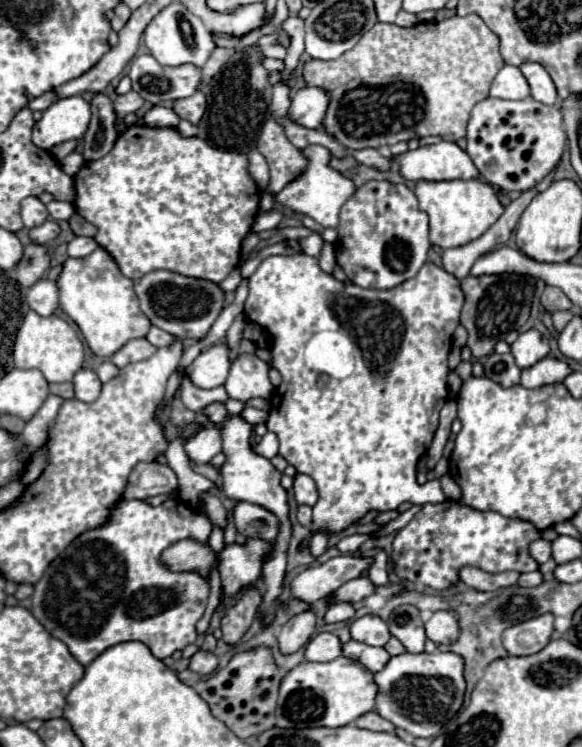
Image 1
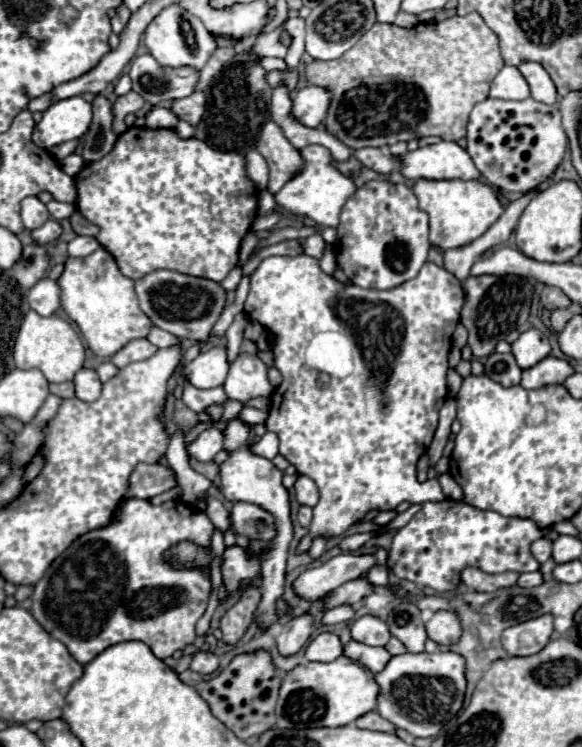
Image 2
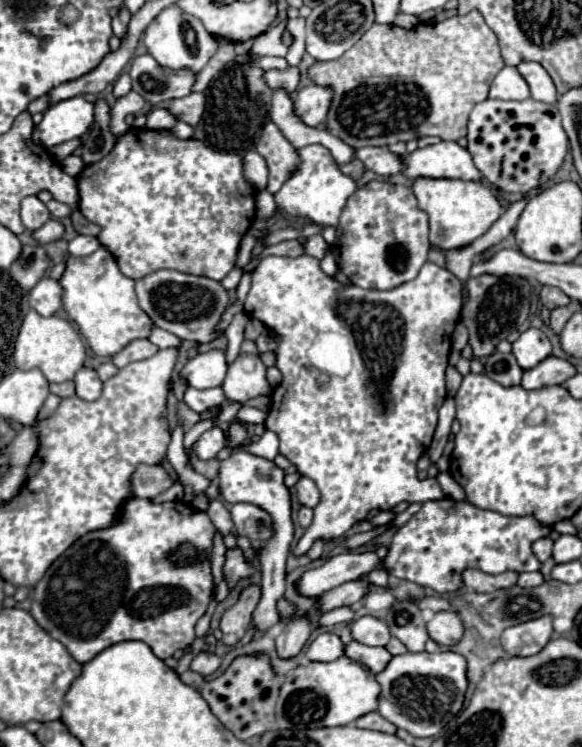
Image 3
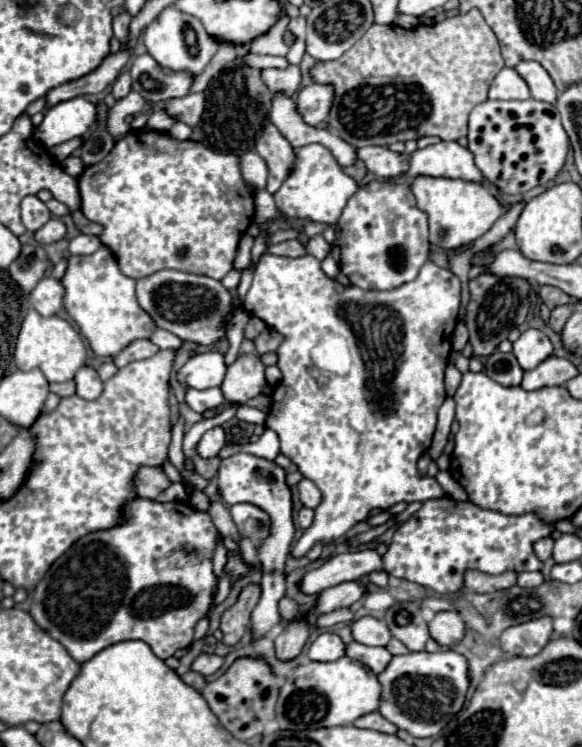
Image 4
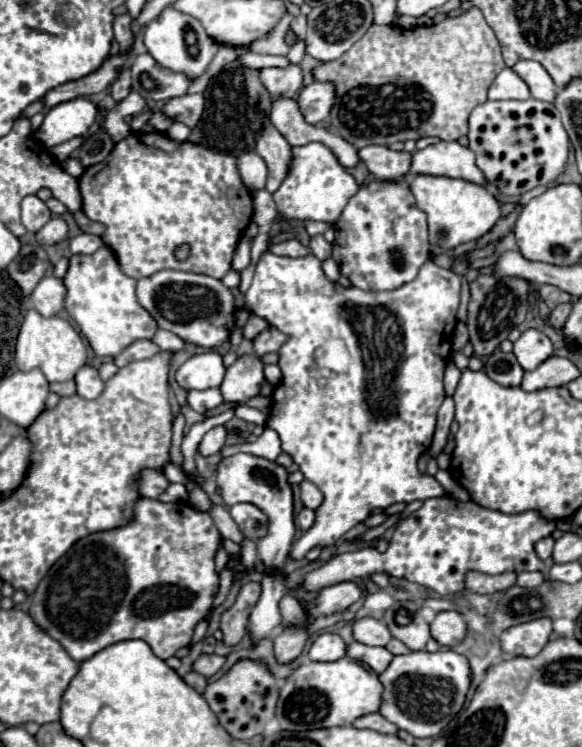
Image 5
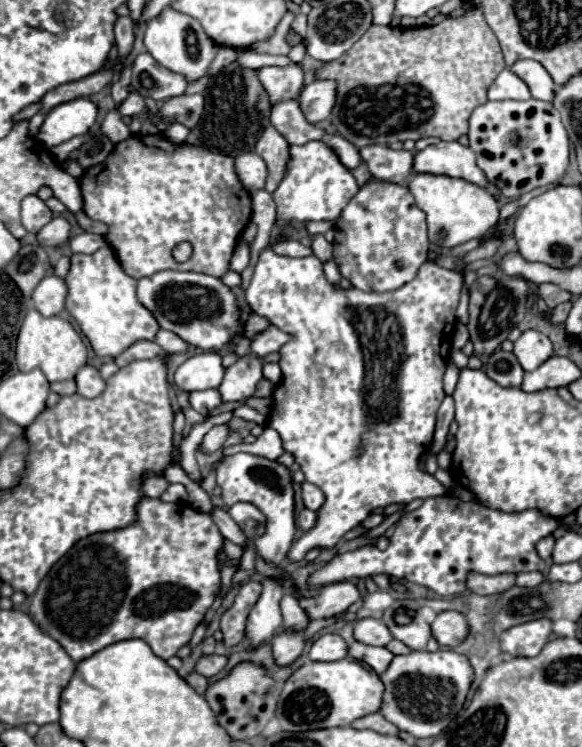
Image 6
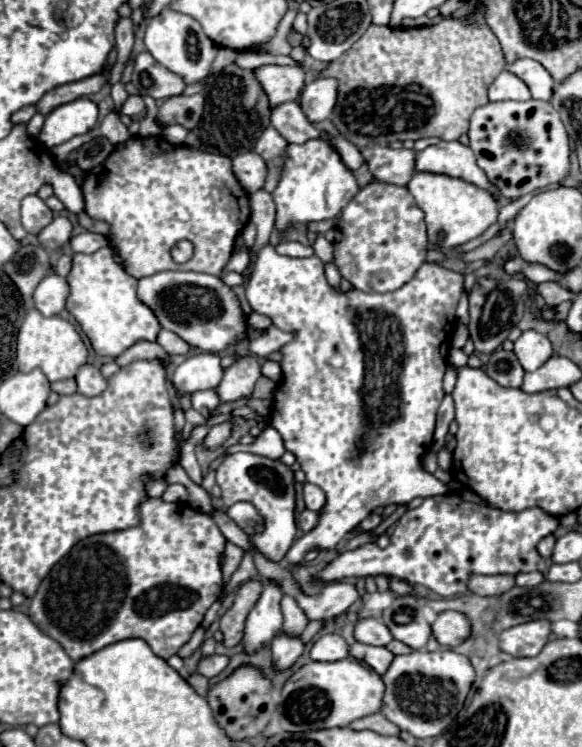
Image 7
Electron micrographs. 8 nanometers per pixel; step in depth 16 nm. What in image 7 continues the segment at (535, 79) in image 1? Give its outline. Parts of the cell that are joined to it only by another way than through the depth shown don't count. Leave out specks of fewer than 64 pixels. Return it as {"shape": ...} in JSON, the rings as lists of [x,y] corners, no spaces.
{"shape":[[[520,58],[520,60],[514,60],[512,64],[508,64],[508,72],[518,76],[530,88],[532,98],[550,100],[554,80],[540,62],[530,60],[530,58]]]}

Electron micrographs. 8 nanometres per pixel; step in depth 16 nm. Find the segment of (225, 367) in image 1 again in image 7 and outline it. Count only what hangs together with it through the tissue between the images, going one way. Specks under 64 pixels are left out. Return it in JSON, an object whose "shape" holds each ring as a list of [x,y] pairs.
{"shape":[[[200,352],[186,358],[172,374],[172,384],[176,396],[190,396],[200,390],[212,390],[222,380],[220,356],[210,352]]]}

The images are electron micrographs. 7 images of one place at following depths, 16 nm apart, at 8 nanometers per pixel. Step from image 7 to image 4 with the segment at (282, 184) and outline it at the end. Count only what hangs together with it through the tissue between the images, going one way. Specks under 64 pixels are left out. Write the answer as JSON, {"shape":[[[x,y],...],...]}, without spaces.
{"shape":[[[306,144],[306,146],[294,148],[294,156],[296,156],[296,162],[288,178],[282,182],[280,190],[274,192],[278,212],[282,212],[286,218],[336,224],[348,198],[354,196],[358,190],[356,180],[342,170],[342,166],[336,162],[332,152],[322,144]]]}

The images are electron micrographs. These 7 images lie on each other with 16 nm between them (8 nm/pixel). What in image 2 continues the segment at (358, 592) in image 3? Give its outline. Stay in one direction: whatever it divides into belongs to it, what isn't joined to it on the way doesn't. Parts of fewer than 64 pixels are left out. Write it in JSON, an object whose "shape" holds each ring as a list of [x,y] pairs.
{"shape":[[[358,578],[358,580],[350,580],[342,586],[338,586],[336,590],[328,592],[322,602],[324,602],[324,610],[330,610],[330,608],[336,608],[336,606],[342,606],[342,604],[356,604],[360,602],[364,596],[372,594],[372,584],[366,580],[366,578]]]}

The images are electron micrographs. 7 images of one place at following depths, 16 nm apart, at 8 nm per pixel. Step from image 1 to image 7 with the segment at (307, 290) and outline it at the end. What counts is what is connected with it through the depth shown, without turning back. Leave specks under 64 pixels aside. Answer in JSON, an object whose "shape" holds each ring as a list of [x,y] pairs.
{"shape":[[[266,244],[262,248],[258,248],[256,252],[256,264],[254,264],[254,272],[252,278],[248,282],[246,288],[246,298],[252,306],[254,312],[266,314],[272,318],[274,326],[286,330],[286,332],[296,332],[294,340],[288,342],[282,348],[284,360],[282,360],[282,372],[284,372],[284,382],[280,384],[280,388],[274,394],[274,410],[272,410],[272,418],[270,424],[282,434],[284,438],[284,446],[286,450],[296,454],[296,460],[300,462],[302,470],[306,472],[306,480],[310,484],[320,486],[326,492],[326,506],[320,512],[320,522],[314,530],[310,530],[308,534],[304,534],[300,540],[294,540],[294,544],[290,546],[290,550],[284,556],[284,564],[300,564],[306,556],[306,552],[310,550],[336,550],[338,542],[352,530],[356,528],[370,512],[374,512],[378,506],[390,506],[390,504],[406,504],[412,502],[416,496],[428,498],[434,494],[447,494],[450,490],[462,488],[462,484],[452,480],[449,484],[444,484],[434,474],[426,472],[422,468],[422,456],[428,452],[428,448],[432,446],[432,438],[434,438],[434,424],[436,424],[436,410],[444,398],[444,390],[442,390],[442,378],[446,372],[446,360],[448,360],[448,348],[450,348],[450,336],[452,336],[452,328],[456,322],[456,306],[458,300],[462,296],[462,284],[464,284],[464,276],[452,270],[446,270],[438,264],[428,264],[424,262],[416,276],[406,282],[402,288],[394,290],[394,292],[384,292],[384,294],[366,294],[360,290],[350,290],[348,294],[340,292],[340,290],[332,290],[330,284],[326,282],[326,274],[324,274],[324,264],[320,262],[318,256],[310,256],[310,258],[290,258],[290,256],[282,256],[276,252],[272,244]]]}

